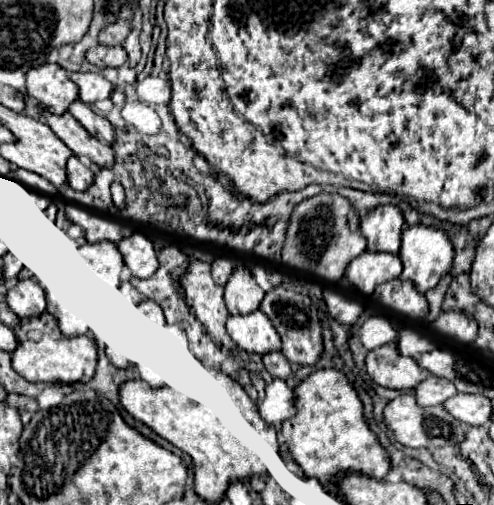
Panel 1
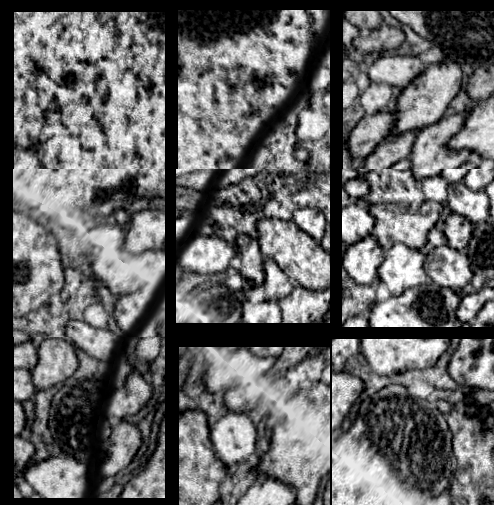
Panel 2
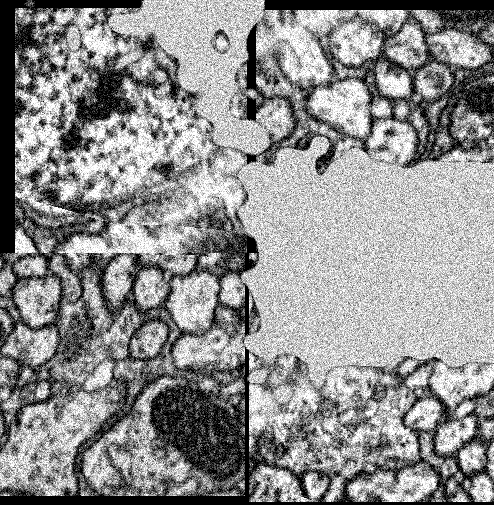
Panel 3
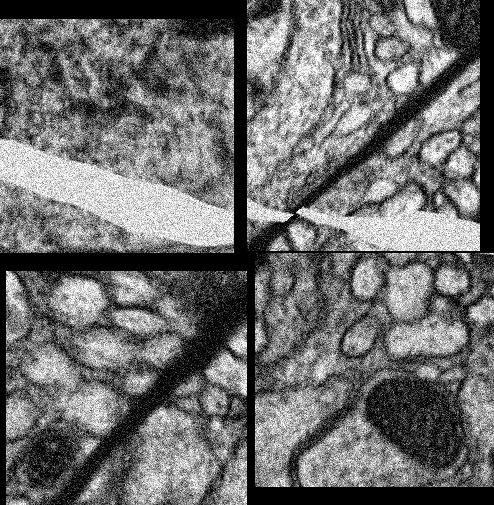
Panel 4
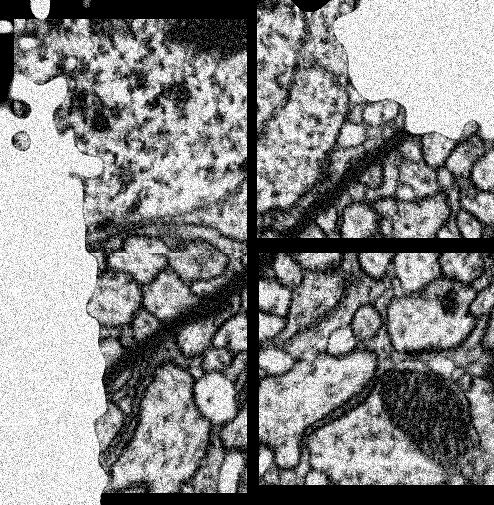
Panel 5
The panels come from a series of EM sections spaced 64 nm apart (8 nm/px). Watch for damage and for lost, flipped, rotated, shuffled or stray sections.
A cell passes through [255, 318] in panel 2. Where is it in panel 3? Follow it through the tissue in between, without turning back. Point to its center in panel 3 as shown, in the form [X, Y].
[38, 301]

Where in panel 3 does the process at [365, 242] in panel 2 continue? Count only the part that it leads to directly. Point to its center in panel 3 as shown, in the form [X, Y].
[151, 291]

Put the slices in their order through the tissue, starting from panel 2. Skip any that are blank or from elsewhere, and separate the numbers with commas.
2, 5, 1, 4, 3

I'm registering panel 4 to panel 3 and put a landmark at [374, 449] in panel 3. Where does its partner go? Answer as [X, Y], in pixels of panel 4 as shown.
[359, 186]

